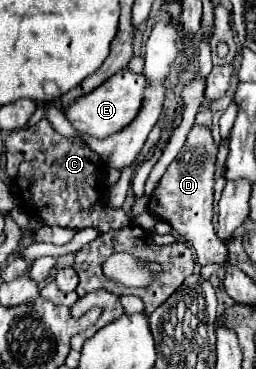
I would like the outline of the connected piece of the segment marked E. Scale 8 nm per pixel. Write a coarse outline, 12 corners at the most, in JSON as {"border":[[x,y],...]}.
{"border":[[129,69],[75,99],[65,117],[97,139],[135,119],[145,91]]}

